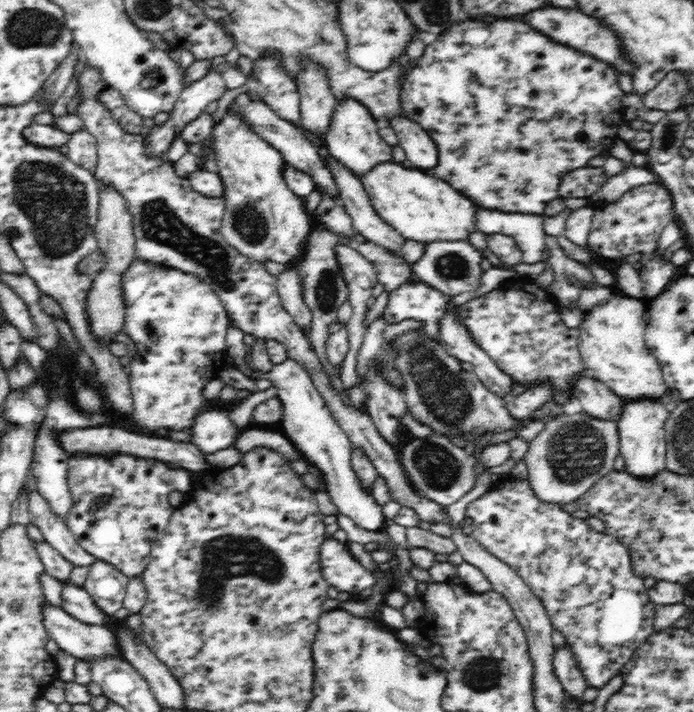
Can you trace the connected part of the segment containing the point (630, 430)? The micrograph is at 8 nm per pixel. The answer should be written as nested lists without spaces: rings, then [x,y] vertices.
[[[628,400],[618,416],[617,429],[619,432],[619,452],[625,460],[625,470],[628,473],[642,477],[642,479],[653,479],[656,473],[666,469],[666,440],[667,436],[664,424],[666,424],[669,412],[663,404],[652,404],[652,400],[640,400],[633,403]]]

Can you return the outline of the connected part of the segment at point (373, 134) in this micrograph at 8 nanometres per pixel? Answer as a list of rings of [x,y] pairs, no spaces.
[[[346,97],[337,99],[333,117],[329,122],[328,132],[325,134],[324,145],[328,152],[342,163],[352,174],[360,178],[368,172],[375,164],[384,161],[392,161],[392,147],[380,133],[376,125],[376,119],[370,114],[368,108],[362,103]]]

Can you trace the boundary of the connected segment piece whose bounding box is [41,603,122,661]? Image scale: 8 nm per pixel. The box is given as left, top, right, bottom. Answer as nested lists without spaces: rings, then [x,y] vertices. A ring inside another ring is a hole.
[[[50,603],[45,604],[41,613],[49,637],[68,654],[82,661],[103,656],[122,658],[112,628],[86,624],[68,614],[61,606]]]

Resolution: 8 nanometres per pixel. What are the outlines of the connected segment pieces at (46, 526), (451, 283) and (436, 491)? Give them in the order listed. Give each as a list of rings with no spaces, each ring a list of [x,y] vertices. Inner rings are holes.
[[[30,491],[26,496],[31,523],[37,526],[46,541],[55,548],[72,566],[90,566],[96,562],[96,557],[88,554],[78,544],[70,529],[66,518],[59,518],[50,508],[46,499],[37,491]]]
[[[435,240],[424,245],[424,256],[412,265],[414,275],[428,287],[444,292],[450,297],[464,292],[472,292],[478,288],[482,278],[480,263],[482,252],[468,240]]]
[[[430,434],[426,438],[412,439],[399,450],[399,461],[408,475],[409,481],[416,488],[422,490],[424,496],[441,504],[450,506],[458,502],[464,494],[468,494],[474,486],[474,464],[480,463],[481,453],[466,455],[453,440],[444,434]]]

